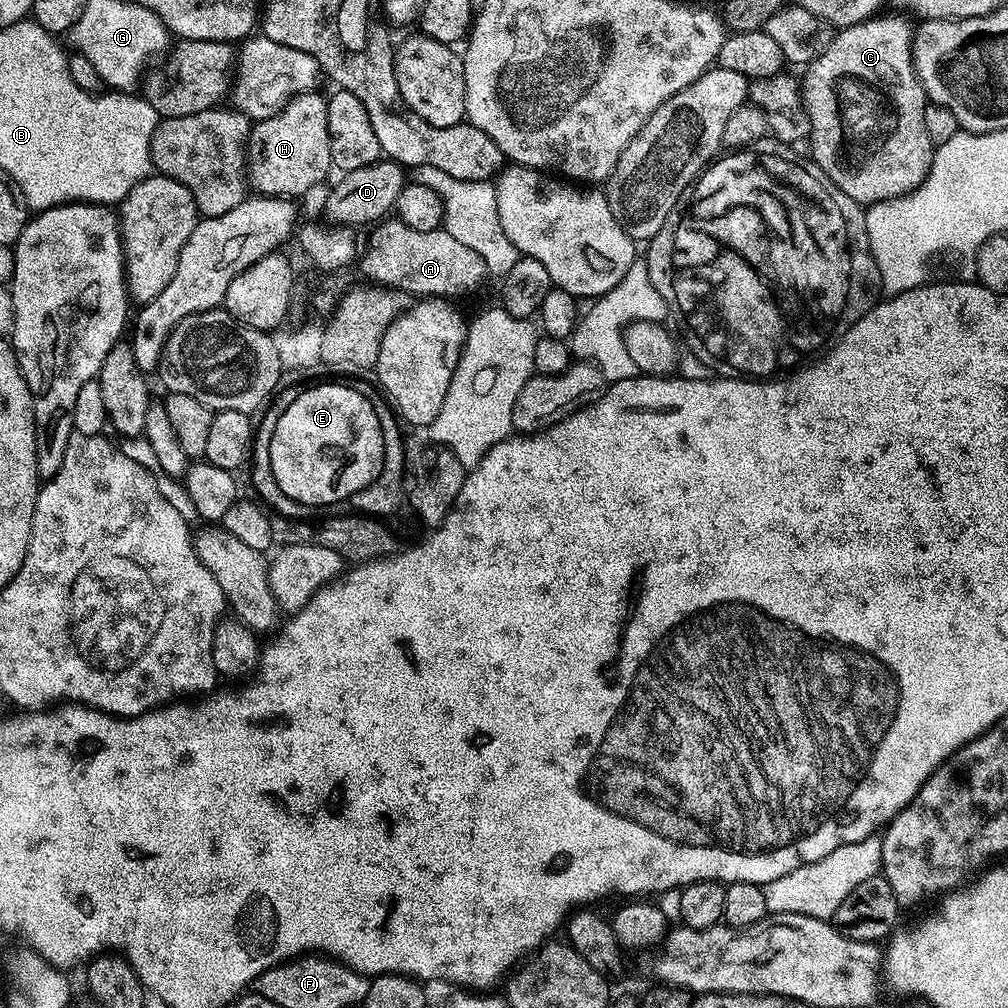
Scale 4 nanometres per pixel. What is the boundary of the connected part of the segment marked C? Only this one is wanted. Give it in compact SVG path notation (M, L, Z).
M891 14L892 16L877 15L871 20L864 20L860 24L851 24L849 28L839 29L836 37L824 48L824 53L817 55L812 63L807 65L805 76L802 76L802 97L804 110L808 115L808 130L810 141L812 140L811 163L817 164L821 170L850 198L854 198L861 206L882 203L884 200L897 200L900 196L907 196L914 191L926 177L932 168L932 154L934 146L930 142L930 134L926 134L926 114L924 106L926 97L924 88L920 85L920 79L916 77L916 67L912 65L912 37L913 25L908 25L903 15Z

